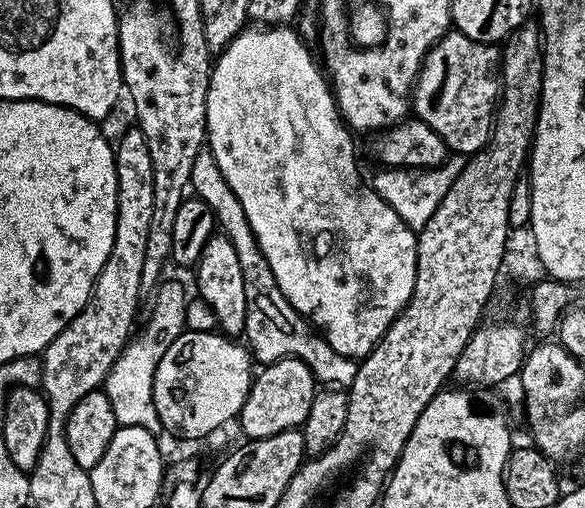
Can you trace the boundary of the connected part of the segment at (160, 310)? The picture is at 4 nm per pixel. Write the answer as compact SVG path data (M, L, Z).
M160 281L153 294L155 307L152 308L147 323L138 327L127 347L120 352L119 359L111 365L111 370L101 387L113 404L113 416L119 426L145 428L156 436L162 435L164 429L157 416L157 408L153 404L153 380L157 364L161 364L161 356L169 352L169 344L173 344L173 340L177 340L177 336L184 332L187 325L185 308L189 297L189 291L181 283L167 281Z

